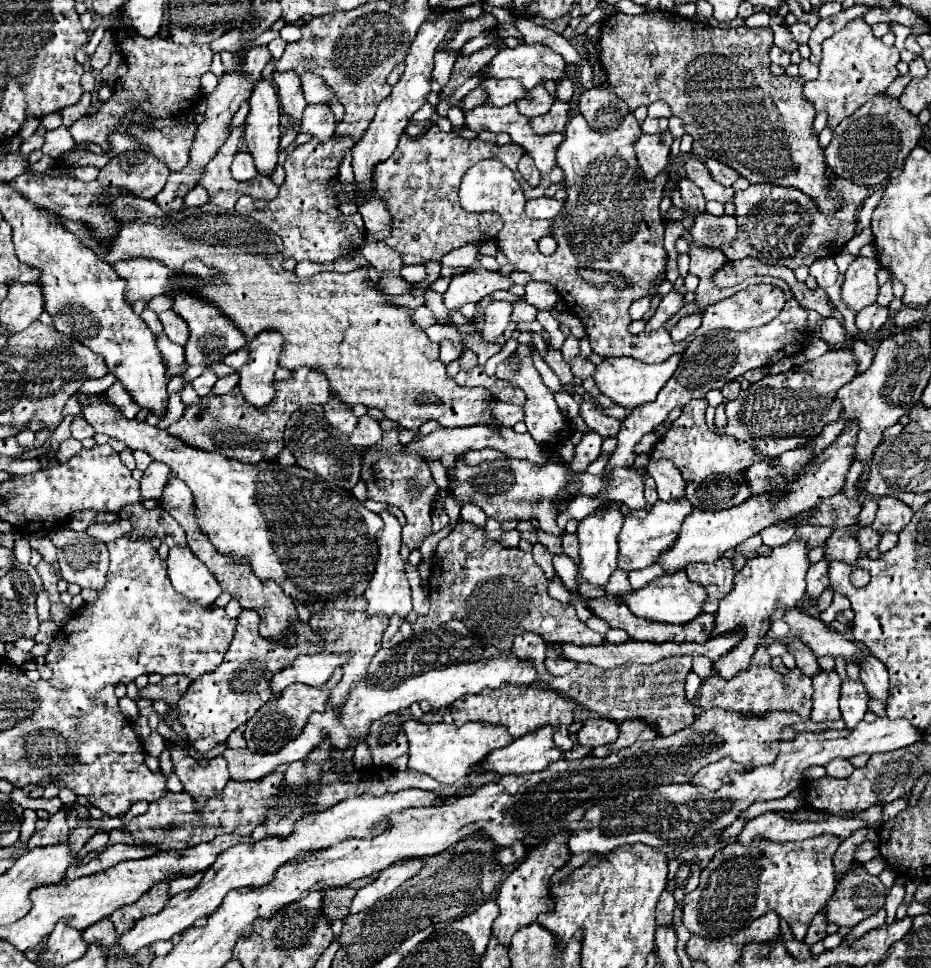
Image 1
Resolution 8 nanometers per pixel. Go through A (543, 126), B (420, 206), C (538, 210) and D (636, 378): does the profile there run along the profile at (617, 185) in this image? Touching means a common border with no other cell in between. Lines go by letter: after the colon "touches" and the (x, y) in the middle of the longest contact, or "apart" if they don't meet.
A: touches (566, 123)
B: touches (460, 183)
C: touches (527, 214)
D: touches (642, 359)

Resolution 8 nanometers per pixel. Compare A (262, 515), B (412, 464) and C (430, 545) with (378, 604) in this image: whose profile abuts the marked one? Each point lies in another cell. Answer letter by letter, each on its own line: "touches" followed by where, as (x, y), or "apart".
A: touches (377, 551)
B: touches (400, 535)
C: apart

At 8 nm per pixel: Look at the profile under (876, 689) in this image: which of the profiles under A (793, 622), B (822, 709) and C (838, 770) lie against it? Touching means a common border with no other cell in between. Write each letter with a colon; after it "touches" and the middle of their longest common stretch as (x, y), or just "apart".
A: touches (864, 656)
B: apart
C: apart

